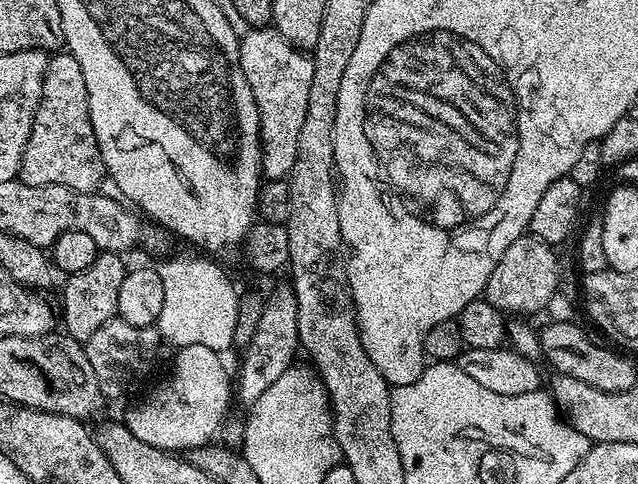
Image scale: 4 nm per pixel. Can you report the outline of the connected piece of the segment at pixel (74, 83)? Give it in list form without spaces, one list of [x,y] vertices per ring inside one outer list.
[[[55,54],[48,59],[33,130],[21,158],[18,179],[29,186],[56,184],[78,192],[95,192],[98,184],[105,180],[99,143],[91,125],[85,74],[81,74],[81,62],[69,54]]]

